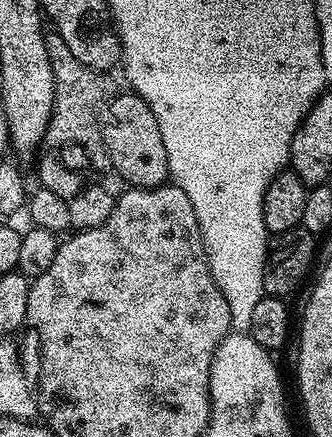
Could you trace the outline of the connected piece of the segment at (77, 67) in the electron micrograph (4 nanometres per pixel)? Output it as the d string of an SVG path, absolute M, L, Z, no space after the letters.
M54 30L45 35L45 50L49 54L49 62L53 70L55 97L53 110L47 126L46 143L54 146L76 144L88 150L98 149L101 144L101 113L109 99L107 92L107 76L96 72L94 68L86 68L77 58L73 58L73 50L65 46L65 38Z

